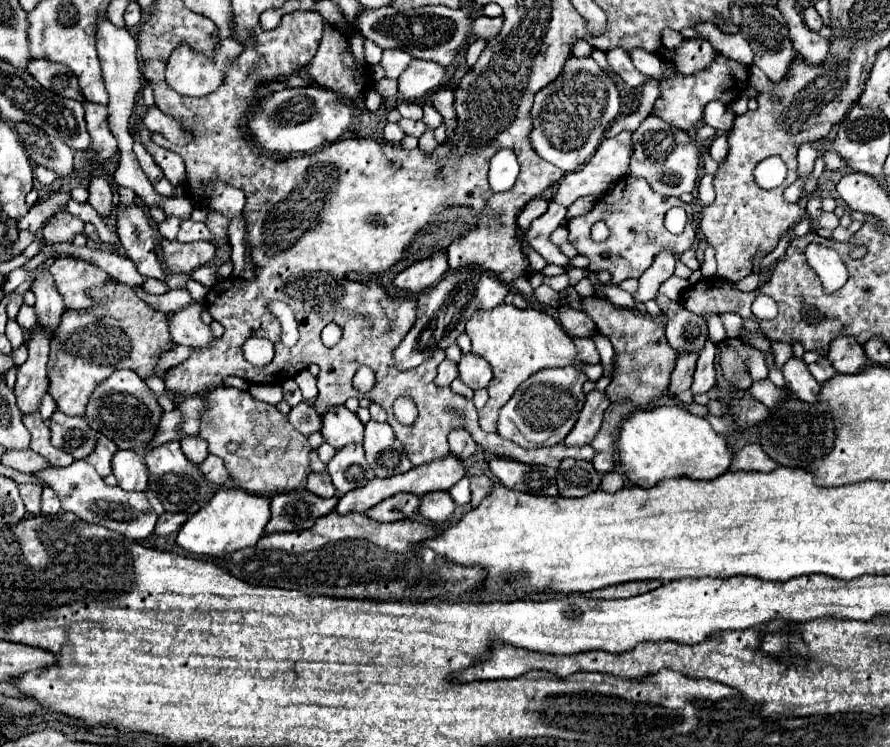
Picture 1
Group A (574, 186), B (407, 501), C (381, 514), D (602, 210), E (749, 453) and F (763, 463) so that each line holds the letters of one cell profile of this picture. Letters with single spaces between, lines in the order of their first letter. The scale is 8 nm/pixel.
A
B C
D
E F

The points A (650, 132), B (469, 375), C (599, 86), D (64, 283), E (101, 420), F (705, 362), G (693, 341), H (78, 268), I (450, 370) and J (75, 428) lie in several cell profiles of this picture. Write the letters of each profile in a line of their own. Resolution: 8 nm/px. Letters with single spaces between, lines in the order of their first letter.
A
B
C
D H
E
F
G
I
J

